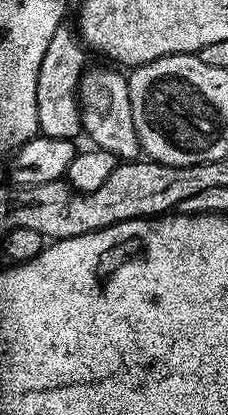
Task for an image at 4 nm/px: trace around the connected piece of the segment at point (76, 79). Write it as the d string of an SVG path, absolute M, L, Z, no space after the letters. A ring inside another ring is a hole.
M68 23L60 25L45 50L37 74L37 118L40 133L51 139L76 139L82 133L82 114L79 110L78 86L87 64L82 41Z

